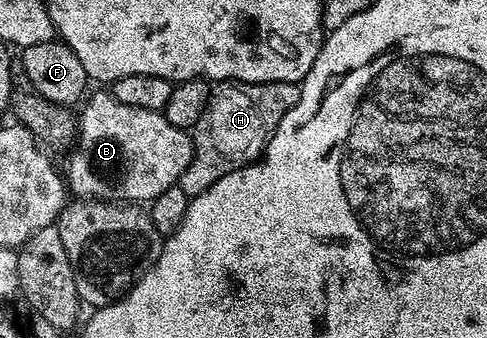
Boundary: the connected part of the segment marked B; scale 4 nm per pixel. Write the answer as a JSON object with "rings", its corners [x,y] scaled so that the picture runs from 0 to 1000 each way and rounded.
{"rings":[[[201,263],[175,296],[164,328],[158,420],[142,450],[144,473],[131,497],[131,530],[154,580],[177,595],[273,595],[283,607],[306,607],[366,530],[394,476],[398,417],[388,385],[353,370],[331,325],[255,311],[218,263]]]}

